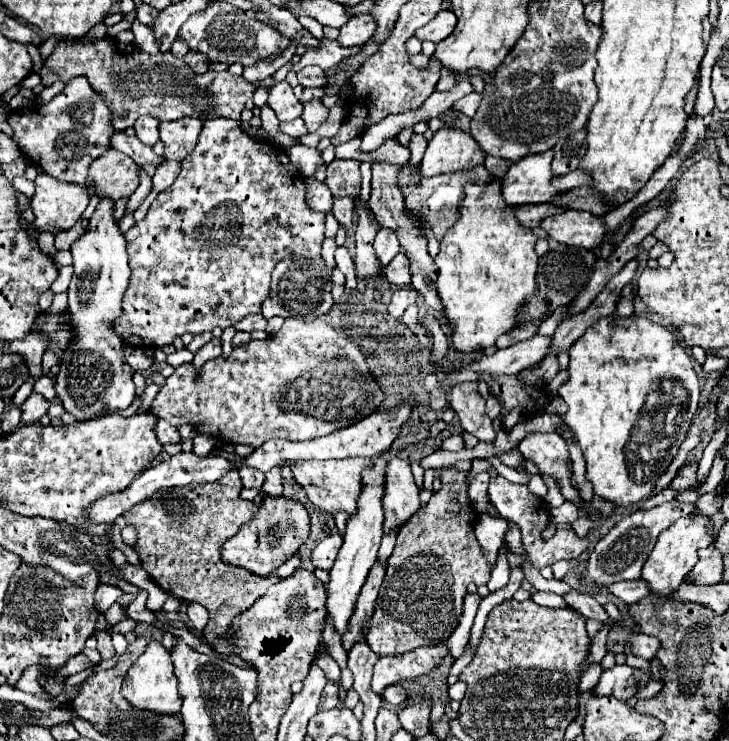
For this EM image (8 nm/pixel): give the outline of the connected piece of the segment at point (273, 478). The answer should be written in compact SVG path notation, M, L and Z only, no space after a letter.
M279 468L269 470L265 476L267 476L267 480L263 484L263 492L267 492L273 498L281 496L283 494L283 484L281 484L281 472L279 472Z

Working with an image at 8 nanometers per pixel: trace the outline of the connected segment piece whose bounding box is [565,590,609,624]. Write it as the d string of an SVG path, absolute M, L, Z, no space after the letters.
M571 590L567 596L565 596L565 602L569 606L573 606L581 616L585 618L595 618L597 622L601 624L609 624L609 614L603 610L603 606L589 594L583 594L583 592L577 592L577 590Z

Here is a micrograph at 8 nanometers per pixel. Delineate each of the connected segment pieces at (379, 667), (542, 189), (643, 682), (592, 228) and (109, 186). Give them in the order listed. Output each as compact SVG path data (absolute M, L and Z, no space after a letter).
M437 644L437 646L421 646L419 650L411 650L407 654L393 654L379 658L371 682L373 692L381 694L387 686L397 684L405 678L431 674L446 650L445 644Z
M553 150L543 154L531 154L521 162L509 166L509 172L501 180L501 196L507 204L541 204L559 194L551 186L551 158Z
M615 664L611 670L605 670L601 674L601 680L595 686L593 694L615 696L617 700L625 702L631 696L635 696L641 688L645 688L649 680L651 680L651 674L641 668L633 668L627 664Z
M567 210L555 218L545 218L541 228L547 232L547 236L555 238L561 244L581 246L589 250L599 246L605 236L601 218L583 210Z
M109 150L89 166L93 192L99 200L113 198L113 202L127 198L139 186L137 164L127 154Z

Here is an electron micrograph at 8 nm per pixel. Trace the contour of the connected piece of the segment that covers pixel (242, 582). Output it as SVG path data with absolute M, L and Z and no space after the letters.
M233 470L215 482L179 486L175 490L161 490L159 494L153 494L145 502L139 502L139 506L133 506L131 510L127 510L127 514L123 514L125 522L137 530L137 542L131 548L139 554L143 568L149 572L149 576L167 594L187 602L199 602L209 610L209 624L203 630L203 636L207 642L215 642L219 638L229 636L227 630L231 628L231 620L239 616L243 610L247 610L251 604L255 604L275 580L280 580L273 576L263 578L263 576L251 574L249 570L235 568L223 562L221 558L223 542L235 536L237 530L245 522L249 522L255 516L255 510L259 508L253 500L241 498L241 490L243 490L243 482L239 474Z

